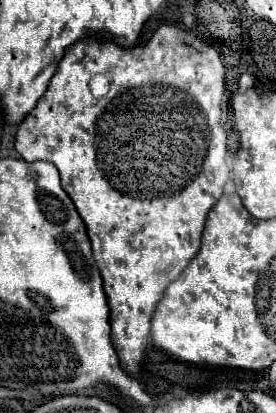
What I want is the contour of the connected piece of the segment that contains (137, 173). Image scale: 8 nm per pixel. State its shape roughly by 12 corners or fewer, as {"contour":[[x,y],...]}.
{"contour":[[66,49],[16,131],[88,225],[120,367],[236,193],[220,53]]}

